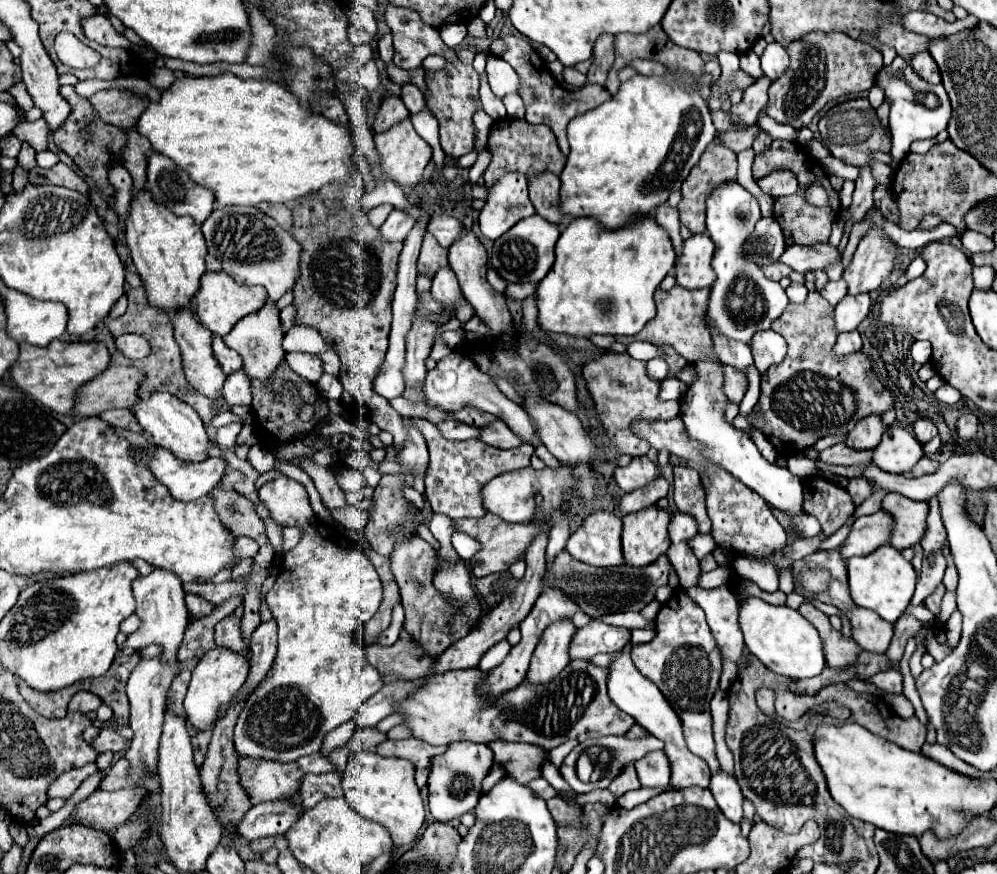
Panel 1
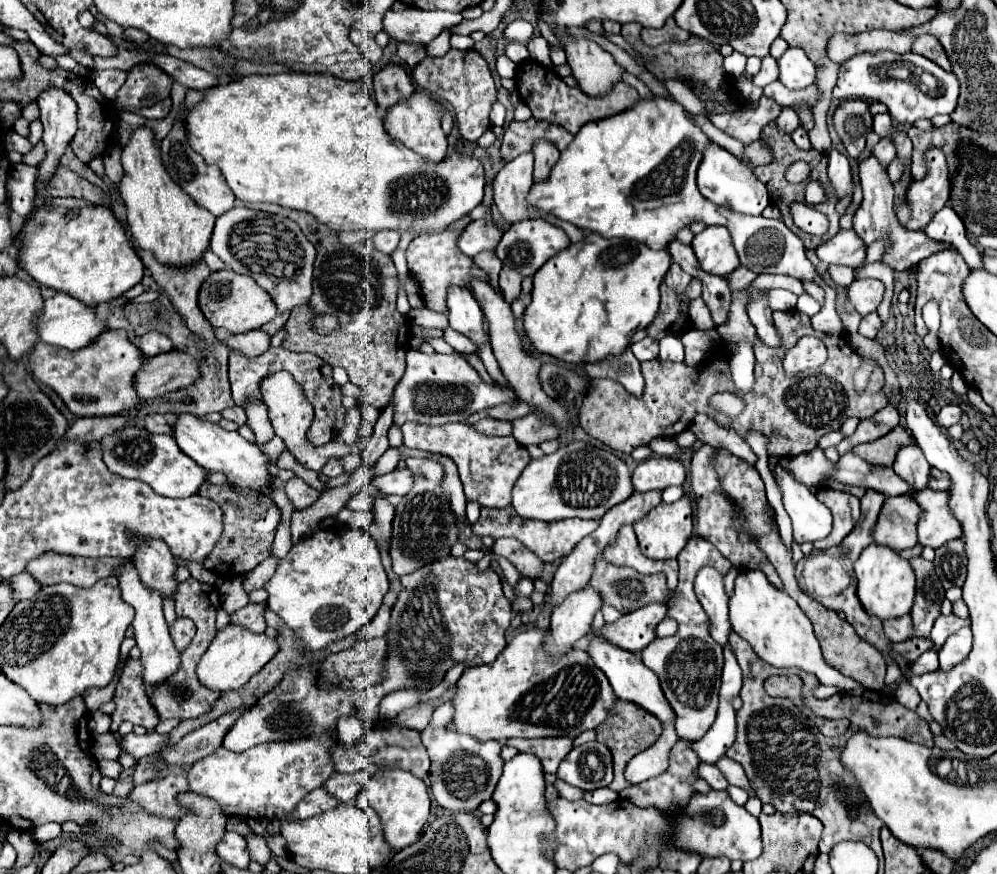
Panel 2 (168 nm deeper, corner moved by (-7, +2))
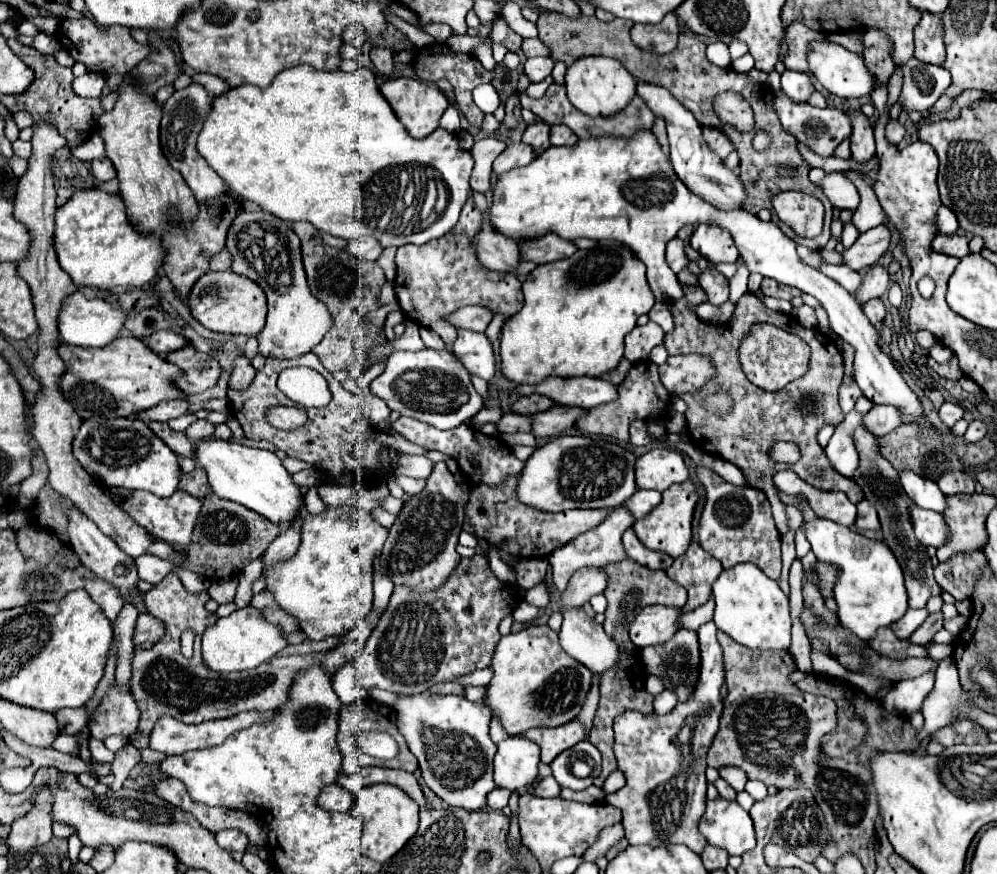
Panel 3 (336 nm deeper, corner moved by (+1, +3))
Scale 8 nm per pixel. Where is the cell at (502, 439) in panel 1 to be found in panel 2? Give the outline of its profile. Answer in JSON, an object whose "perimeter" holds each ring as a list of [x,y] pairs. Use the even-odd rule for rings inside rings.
{"perimeter":[[[525,415],[521,419],[515,419],[513,423],[513,437],[519,445],[539,445],[543,441],[549,439],[557,439],[555,429],[551,429],[551,425],[547,425],[541,417],[535,415]]]}

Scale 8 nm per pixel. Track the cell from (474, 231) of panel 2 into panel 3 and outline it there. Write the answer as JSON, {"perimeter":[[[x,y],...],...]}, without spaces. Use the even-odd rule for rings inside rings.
{"perimeter":[[[489,222],[483,224],[479,236],[475,238],[475,250],[477,250],[479,262],[489,270],[513,274],[521,262],[519,244],[497,234]]]}

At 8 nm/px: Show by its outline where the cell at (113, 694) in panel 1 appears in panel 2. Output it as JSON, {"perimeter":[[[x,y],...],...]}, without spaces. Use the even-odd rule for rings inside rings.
{"perimeter":[[[127,659],[123,667],[123,675],[115,687],[113,697],[117,709],[110,715],[112,723],[110,732],[118,732],[119,725],[123,721],[131,721],[133,725],[141,725],[147,731],[153,731],[159,723],[157,711],[151,707],[143,683],[141,683],[141,665],[139,659]]]}

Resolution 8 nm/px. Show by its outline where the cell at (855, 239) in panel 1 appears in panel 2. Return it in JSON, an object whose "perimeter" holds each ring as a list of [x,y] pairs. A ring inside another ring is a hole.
{"perimeter":[[[829,267],[831,271],[831,277],[835,283],[843,285],[843,287],[849,287],[851,281],[853,281],[853,269],[851,267]]]}

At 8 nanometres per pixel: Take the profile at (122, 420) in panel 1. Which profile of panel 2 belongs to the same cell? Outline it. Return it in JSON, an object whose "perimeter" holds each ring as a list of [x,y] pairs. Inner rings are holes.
{"perimeter":[[[159,413],[145,415],[145,429],[149,433],[169,433],[171,435],[171,423]]]}

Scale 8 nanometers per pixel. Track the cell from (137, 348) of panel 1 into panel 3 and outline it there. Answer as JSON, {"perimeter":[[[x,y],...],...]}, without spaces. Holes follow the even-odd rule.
{"perimeter":[[[159,330],[159,332],[155,332],[155,334],[149,338],[149,342],[147,342],[147,346],[149,346],[153,352],[157,352],[159,356],[163,356],[163,358],[165,358],[167,354],[183,348],[185,344],[187,344],[187,340],[185,340],[183,336],[179,336],[177,332],[173,332],[173,330]]]}

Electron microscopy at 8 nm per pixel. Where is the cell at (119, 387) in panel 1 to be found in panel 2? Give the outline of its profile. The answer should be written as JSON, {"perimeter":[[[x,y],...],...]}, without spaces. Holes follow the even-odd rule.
{"perimeter":[[[169,351],[147,357],[133,377],[133,387],[139,401],[151,401],[183,385],[191,385],[197,375],[199,371],[195,369],[195,361],[191,361],[191,357]]]}

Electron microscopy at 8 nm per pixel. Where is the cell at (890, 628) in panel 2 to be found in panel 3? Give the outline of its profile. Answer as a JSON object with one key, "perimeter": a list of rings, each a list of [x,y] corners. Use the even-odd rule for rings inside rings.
{"perimeter":[[[909,608],[907,614],[905,614],[899,622],[891,624],[889,628],[895,632],[895,636],[899,636],[899,638],[909,638],[909,636],[925,622],[927,616],[929,616],[929,610],[927,610],[927,608],[923,608],[923,610],[913,610],[913,608]]]}

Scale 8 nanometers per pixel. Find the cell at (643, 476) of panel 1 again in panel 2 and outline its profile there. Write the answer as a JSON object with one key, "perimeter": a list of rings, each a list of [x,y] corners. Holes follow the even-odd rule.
{"perimeter":[[[653,455],[641,461],[633,471],[633,487],[635,491],[651,491],[651,489],[665,489],[671,485],[683,485],[685,481],[685,467],[679,459],[667,459]]]}

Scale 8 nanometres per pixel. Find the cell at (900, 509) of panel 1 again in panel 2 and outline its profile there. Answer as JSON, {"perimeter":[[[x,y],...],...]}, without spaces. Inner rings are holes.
{"perimeter":[[[923,489],[911,495],[921,507],[921,517],[917,523],[917,539],[921,545],[937,549],[951,539],[961,537],[959,521],[951,517],[947,509],[947,491]]]}

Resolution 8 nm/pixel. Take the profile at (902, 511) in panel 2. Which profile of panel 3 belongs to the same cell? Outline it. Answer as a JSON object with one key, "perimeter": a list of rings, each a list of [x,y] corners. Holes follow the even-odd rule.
{"perimeter":[[[913,506],[911,508],[911,520],[913,520],[913,526],[915,526],[917,540],[921,544],[939,548],[939,546],[943,546],[947,542],[949,528],[945,524],[943,514],[937,514],[937,512]]]}

